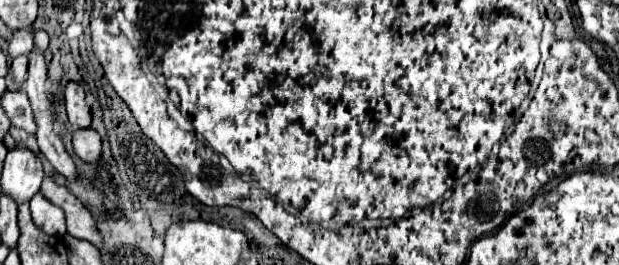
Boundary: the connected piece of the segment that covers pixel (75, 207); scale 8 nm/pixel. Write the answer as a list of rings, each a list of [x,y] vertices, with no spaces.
[[[45,176],[43,184],[41,184],[41,194],[65,212],[67,232],[71,236],[81,238],[81,240],[89,240],[91,244],[101,248],[101,236],[95,228],[93,216],[65,186],[59,186],[59,184],[55,184],[55,180],[51,176]]]

